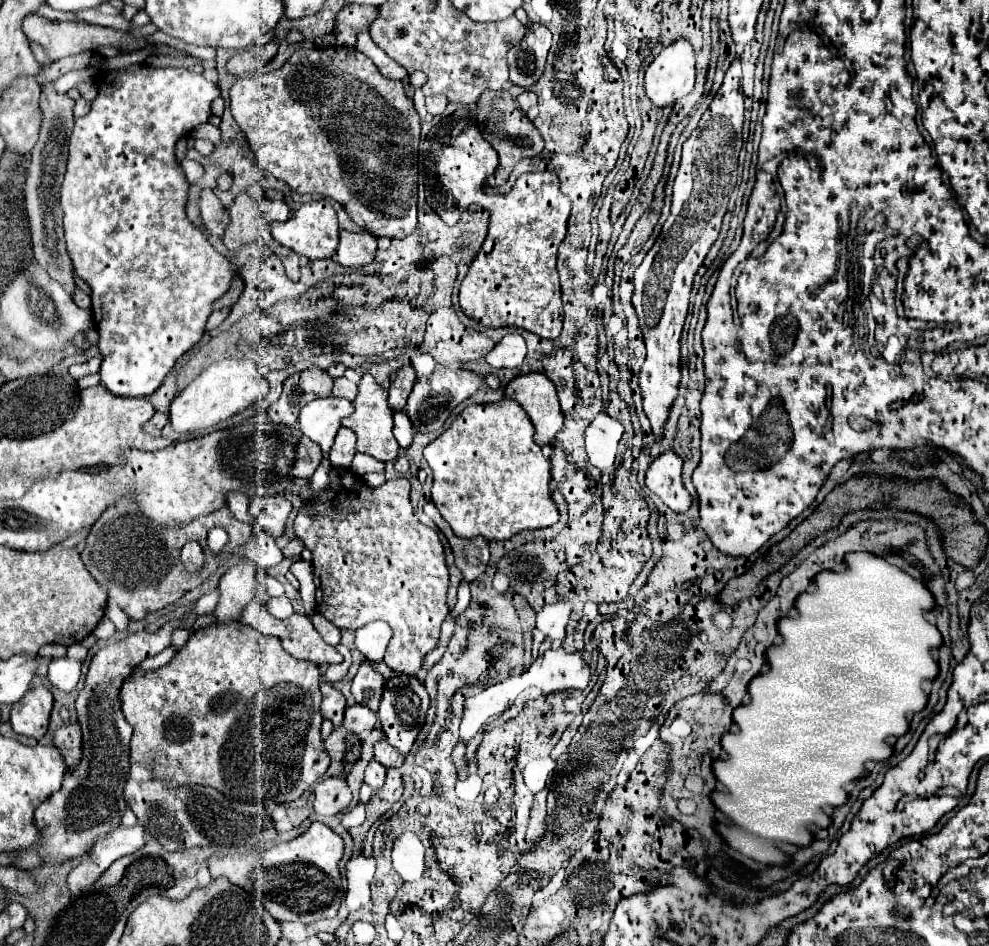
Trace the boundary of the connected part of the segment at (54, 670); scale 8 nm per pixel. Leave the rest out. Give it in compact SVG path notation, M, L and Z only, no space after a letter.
M68 656L54 658L50 662L48 678L50 678L52 686L56 686L58 690L70 692L80 680L80 668L82 668L80 660L74 660L74 658L68 658Z

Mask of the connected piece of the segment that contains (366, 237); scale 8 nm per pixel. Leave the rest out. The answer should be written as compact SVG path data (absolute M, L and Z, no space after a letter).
M340 230L340 244L336 250L336 262L348 268L362 268L366 264L370 264L376 256L376 238L368 232L348 232L348 230Z

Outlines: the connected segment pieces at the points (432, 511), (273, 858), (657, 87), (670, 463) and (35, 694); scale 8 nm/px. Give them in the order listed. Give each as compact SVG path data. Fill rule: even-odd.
M428 502L424 506L424 512L436 522L436 526L444 532L444 536L450 542L456 566L460 568L460 572L464 574L464 578L476 580L480 574L484 574L488 560L490 560L490 550L488 550L488 542L482 536L476 538L460 538L452 532L452 528L448 524L444 524L444 518L440 516L440 512L436 510L436 506L432 502Z
M312 822L310 828L294 840L280 842L262 852L232 854L224 858L214 856L206 860L206 866L212 878L226 876L232 884L254 894L278 922L310 924L322 918L334 918L340 908L342 884L338 860L342 858L342 852L342 838L328 826Z
M686 38L666 46L646 68L644 88L656 106L666 106L686 96L694 88L696 54Z
M668 450L654 458L646 470L646 486L674 512L686 512L694 502L682 484L682 464L682 458Z
M44 686L30 688L22 696L22 700L12 706L10 724L12 724L14 732L40 740L46 734L50 710L52 710L50 690Z

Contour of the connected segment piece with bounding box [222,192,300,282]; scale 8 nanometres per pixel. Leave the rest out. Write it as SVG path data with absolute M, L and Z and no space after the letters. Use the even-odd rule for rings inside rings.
M242 192L242 194L238 194L238 196L234 198L232 206L228 208L228 214L230 214L230 224L226 226L226 232L224 232L224 236L222 236L222 240L224 240L224 244L226 244L228 250L236 250L236 248L240 248L242 244L246 244L246 242L250 242L250 240L264 242L266 246L270 246L270 248L280 256L280 260L282 260L282 264L284 264L284 268L286 268L288 278L294 280L294 282L300 280L298 254L292 252L290 248L284 248L282 244L278 244L278 242L272 238L270 228L268 228L268 224L270 224L272 220L288 220L288 216L290 216L290 208L288 208L286 202L282 202L282 200L270 200L270 198L254 200L250 194Z

